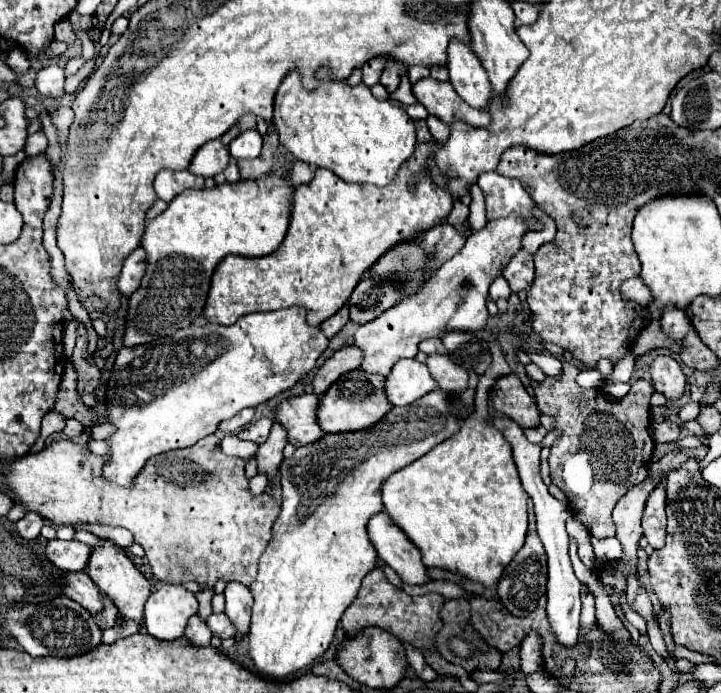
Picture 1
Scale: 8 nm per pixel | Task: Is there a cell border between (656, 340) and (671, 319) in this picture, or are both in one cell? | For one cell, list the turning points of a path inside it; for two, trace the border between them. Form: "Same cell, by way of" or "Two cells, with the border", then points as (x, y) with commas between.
Two cells, with the border (659, 321), (659, 331), (662, 331), (665, 337), (668, 337), (669, 339), (671, 339), (671, 341), (674, 342), (682, 341)

